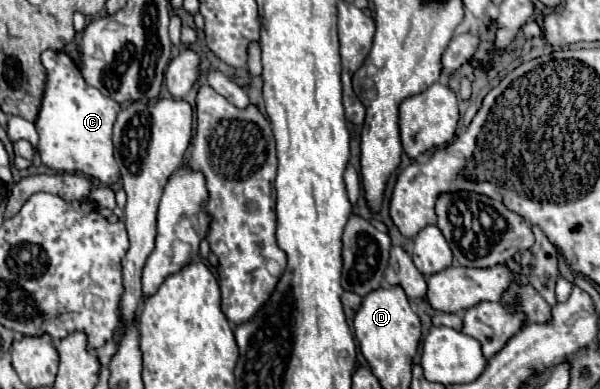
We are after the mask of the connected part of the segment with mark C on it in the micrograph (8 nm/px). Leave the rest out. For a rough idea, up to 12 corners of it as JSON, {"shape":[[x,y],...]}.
{"shape":[[45,50],[39,156],[57,172],[119,182],[121,106]]}

